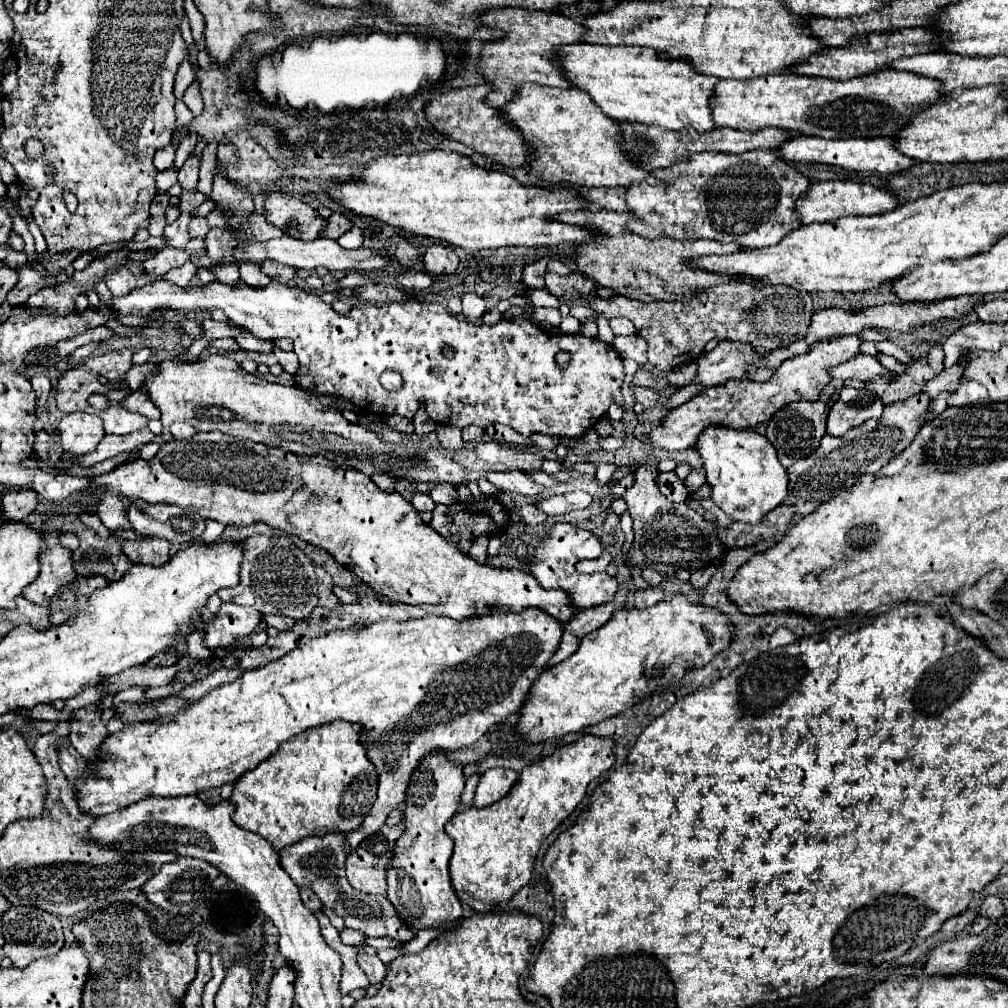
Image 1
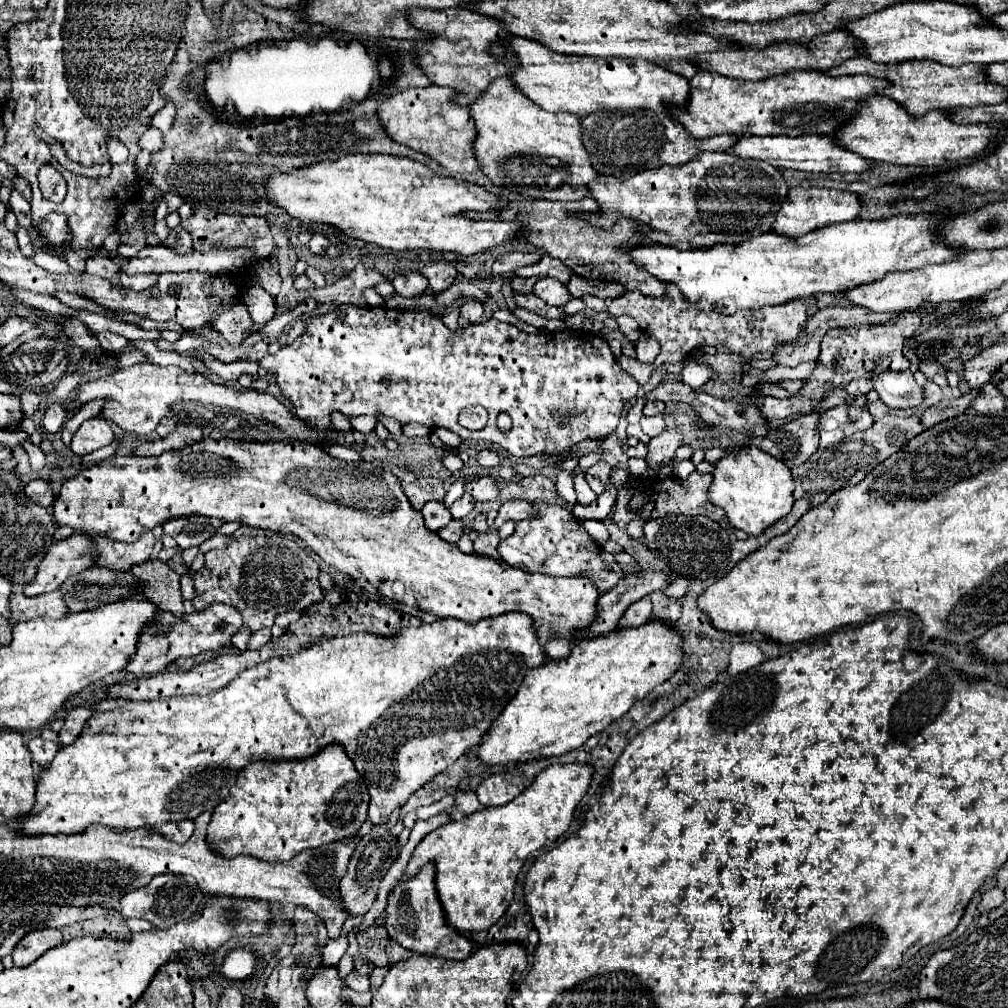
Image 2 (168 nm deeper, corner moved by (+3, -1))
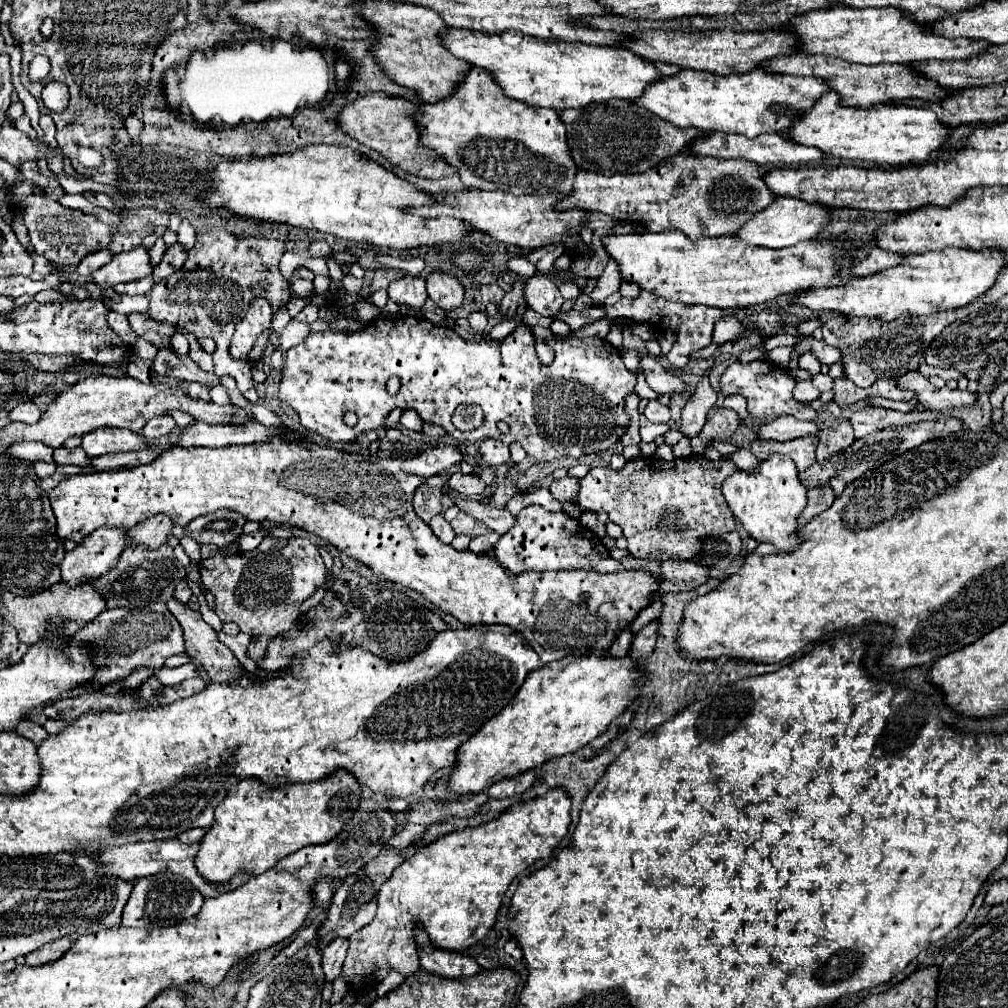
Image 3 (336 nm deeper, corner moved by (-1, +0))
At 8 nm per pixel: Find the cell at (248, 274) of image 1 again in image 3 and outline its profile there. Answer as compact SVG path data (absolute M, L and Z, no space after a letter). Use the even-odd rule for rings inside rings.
M255 298L245 314L245 318L237 324L229 352L233 358L247 358L251 346L255 346L257 338L271 328L273 308L265 298Z

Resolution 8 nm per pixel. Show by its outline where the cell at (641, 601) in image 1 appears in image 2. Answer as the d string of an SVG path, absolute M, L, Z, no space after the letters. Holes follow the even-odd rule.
M641 599L633 607L629 607L629 611L625 611L621 621L617 623L617 629L645 625L645 621L649 621L649 615L651 615L651 599Z

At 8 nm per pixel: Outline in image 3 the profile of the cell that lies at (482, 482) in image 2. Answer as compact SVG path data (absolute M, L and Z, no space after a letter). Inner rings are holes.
M455 472L449 478L449 486L453 490L457 490L461 496L467 496L467 498L477 498L477 496L481 496L485 492L483 480L479 476L473 476L473 474Z

